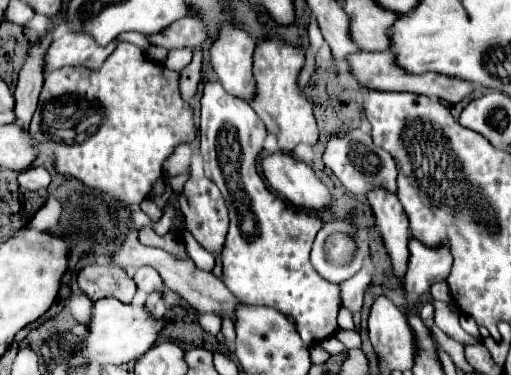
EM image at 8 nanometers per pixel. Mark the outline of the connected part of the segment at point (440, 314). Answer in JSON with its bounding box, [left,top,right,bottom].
[433,300,477,344]

